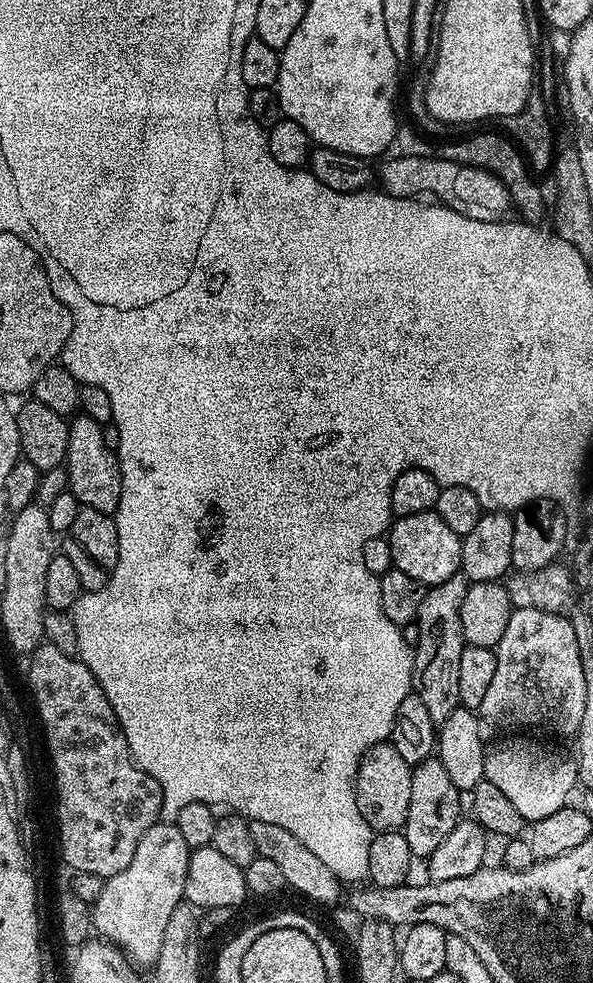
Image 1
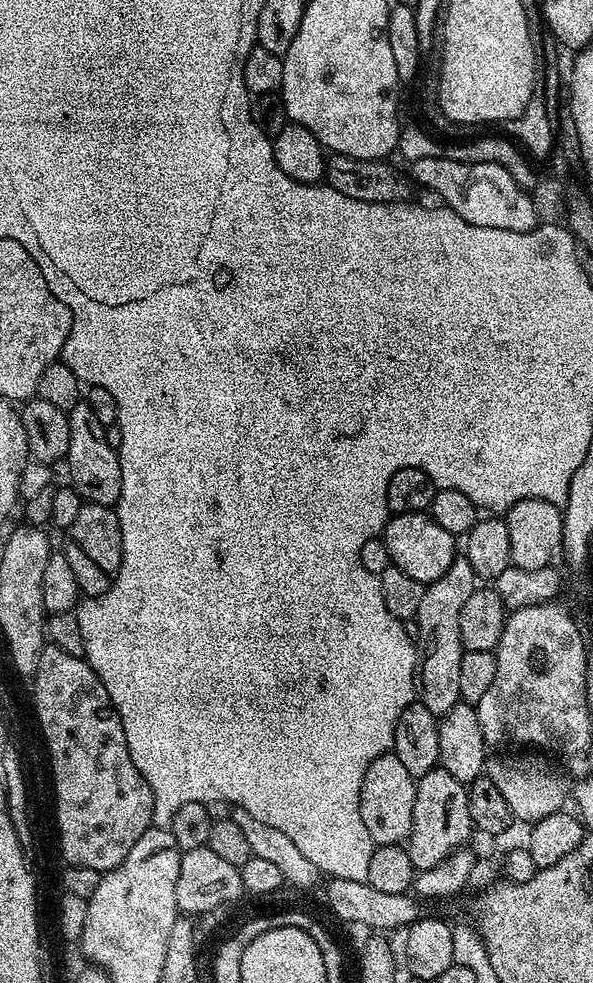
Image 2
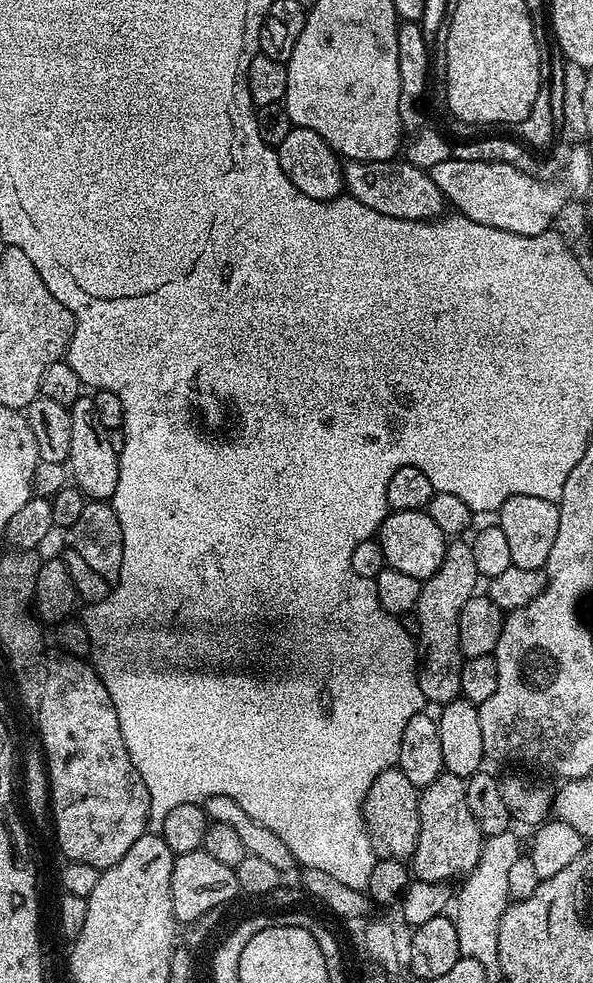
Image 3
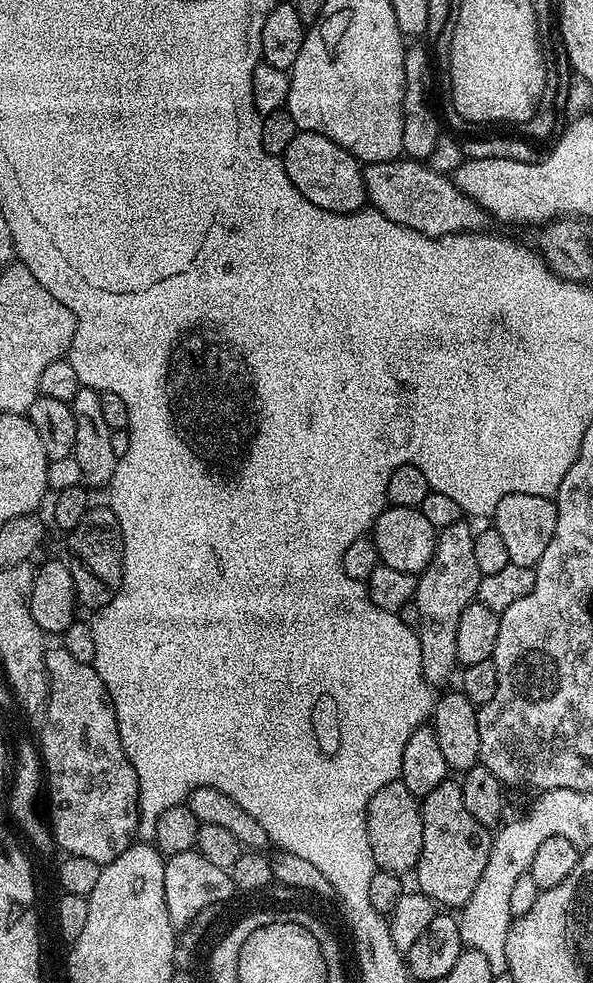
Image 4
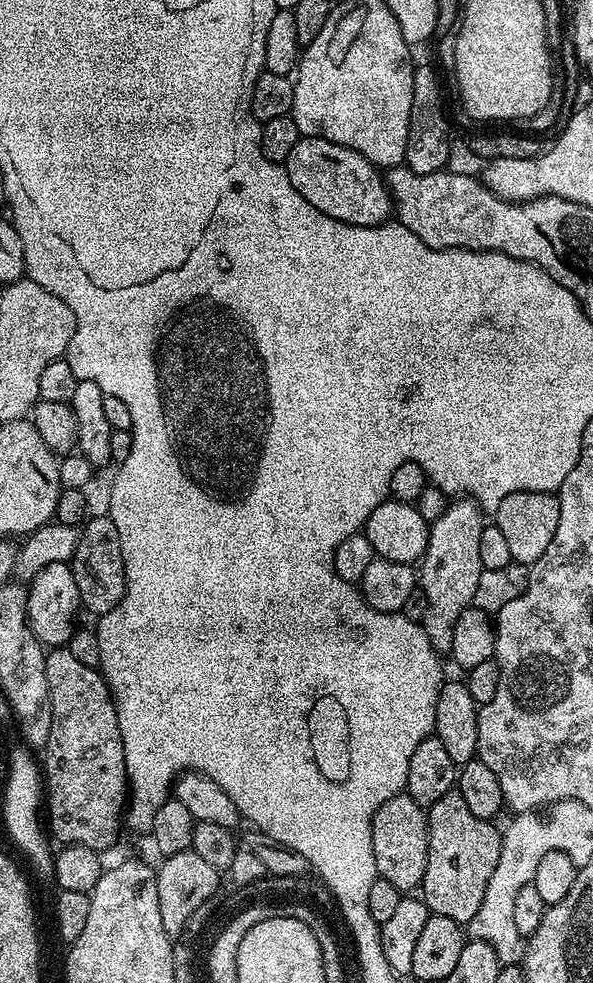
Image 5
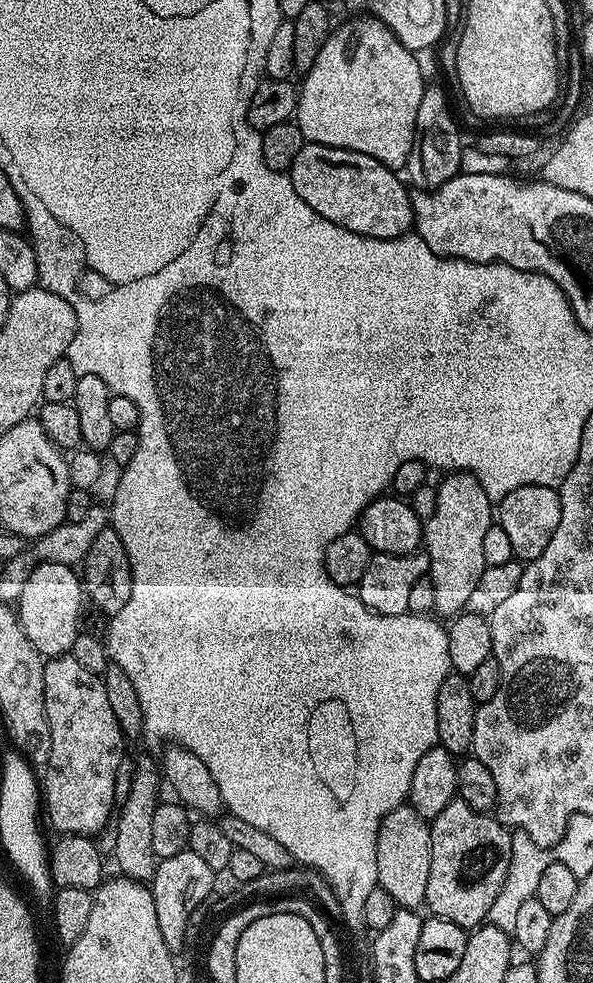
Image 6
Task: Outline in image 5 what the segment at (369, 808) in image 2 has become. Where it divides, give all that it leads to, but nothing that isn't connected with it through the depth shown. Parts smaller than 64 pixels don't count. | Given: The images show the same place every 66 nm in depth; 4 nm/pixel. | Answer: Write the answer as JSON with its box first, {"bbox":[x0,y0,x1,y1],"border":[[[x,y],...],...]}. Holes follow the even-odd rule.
{"bbox":[372,794,428,894],"border":[[[401,794],[378,806],[372,819],[372,845],[379,879],[393,884],[401,894],[411,893],[423,885],[428,861],[428,817],[414,798]]]}

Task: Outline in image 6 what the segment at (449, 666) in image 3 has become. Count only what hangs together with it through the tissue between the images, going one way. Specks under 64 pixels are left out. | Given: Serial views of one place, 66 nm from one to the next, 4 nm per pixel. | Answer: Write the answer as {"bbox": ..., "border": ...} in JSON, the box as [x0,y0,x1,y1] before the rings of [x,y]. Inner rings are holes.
{"bbox":[422,472,494,618],"border":[[[450,472],[443,479],[436,488],[434,514],[422,524],[422,548],[428,553],[426,576],[434,586],[435,615],[455,618],[467,609],[470,593],[484,573],[482,541],[494,523],[494,501],[471,472]]]}

